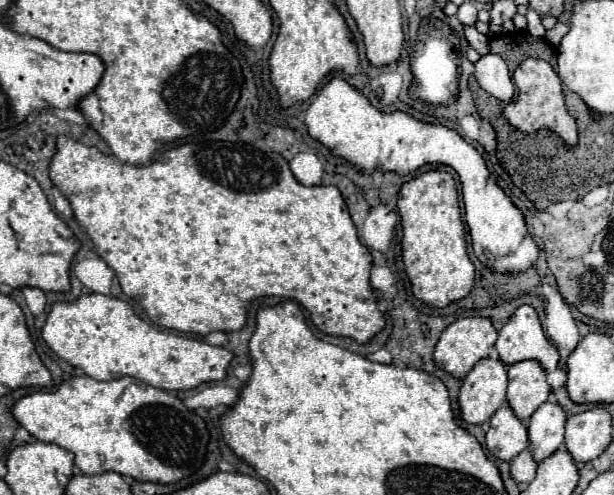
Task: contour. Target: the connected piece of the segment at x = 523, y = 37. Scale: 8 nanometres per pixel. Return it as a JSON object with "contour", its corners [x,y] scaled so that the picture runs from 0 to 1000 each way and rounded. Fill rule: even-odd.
{"contour":[[[839,63],[836,71],[813,71],[800,79],[800,107],[819,111],[831,145],[837,145],[839,135],[858,115],[888,119],[891,127],[907,135],[904,99],[888,79],[868,75],[858,63]]]}

